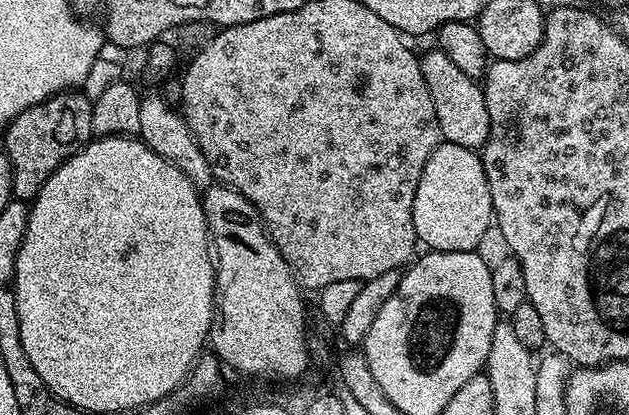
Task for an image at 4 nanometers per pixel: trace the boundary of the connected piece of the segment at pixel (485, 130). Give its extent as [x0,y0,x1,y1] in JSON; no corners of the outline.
[419,48,490,151]

